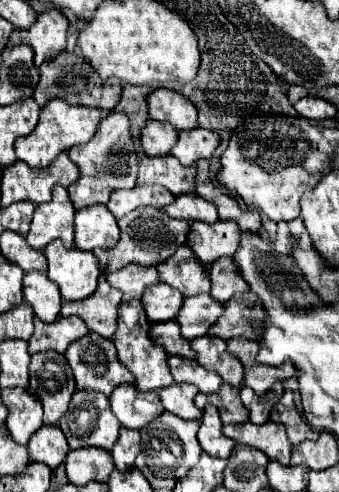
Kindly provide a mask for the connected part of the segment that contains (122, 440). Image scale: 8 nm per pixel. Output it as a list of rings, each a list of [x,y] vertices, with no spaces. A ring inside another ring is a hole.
[[[121,429],[119,433],[119,439],[111,451],[113,455],[113,461],[115,461],[115,467],[119,471],[129,471],[133,469],[135,465],[135,457],[139,455],[139,431],[133,431],[133,429]]]

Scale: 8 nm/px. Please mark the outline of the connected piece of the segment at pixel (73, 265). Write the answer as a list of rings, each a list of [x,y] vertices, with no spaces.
[[[59,239],[51,241],[43,253],[49,261],[47,277],[59,285],[65,301],[83,301],[95,293],[101,271],[93,253],[65,249]]]

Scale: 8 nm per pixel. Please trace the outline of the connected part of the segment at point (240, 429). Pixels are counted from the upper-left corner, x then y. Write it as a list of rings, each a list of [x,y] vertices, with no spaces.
[[[245,421],[241,425],[223,427],[223,433],[237,443],[245,443],[263,451],[269,459],[289,465],[293,445],[287,439],[287,433],[283,431],[283,427],[279,427],[279,423],[267,421],[263,425],[253,425],[251,421]]]

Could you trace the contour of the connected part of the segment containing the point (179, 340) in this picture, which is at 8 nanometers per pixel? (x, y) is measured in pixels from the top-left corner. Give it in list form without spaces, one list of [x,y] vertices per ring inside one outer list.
[[[151,323],[149,337],[161,345],[169,355],[181,355],[187,359],[195,359],[195,351],[189,347],[189,341],[183,339],[179,331],[179,323]]]

